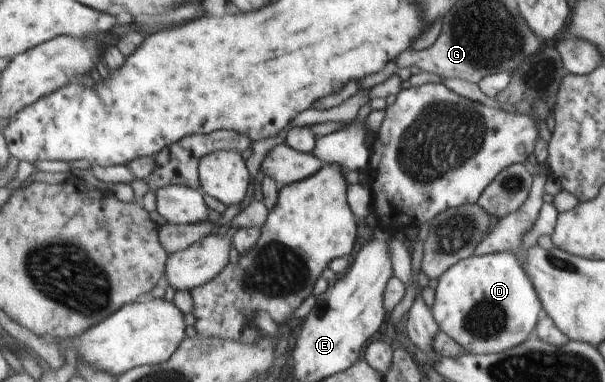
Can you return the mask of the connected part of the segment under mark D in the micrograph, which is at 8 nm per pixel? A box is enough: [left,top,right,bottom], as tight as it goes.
[430,252,543,354]

